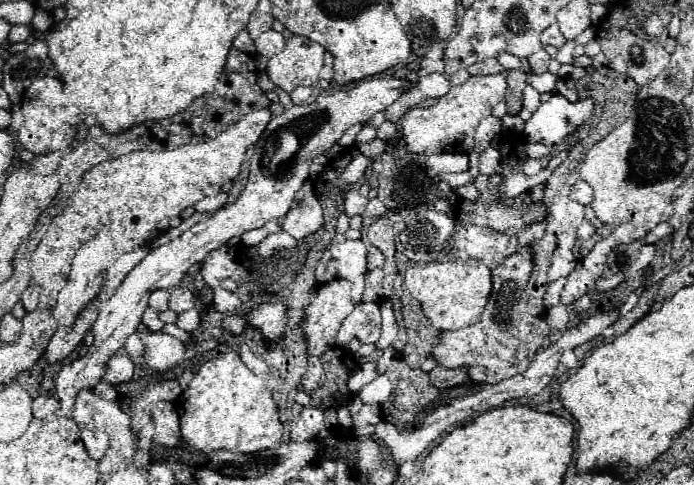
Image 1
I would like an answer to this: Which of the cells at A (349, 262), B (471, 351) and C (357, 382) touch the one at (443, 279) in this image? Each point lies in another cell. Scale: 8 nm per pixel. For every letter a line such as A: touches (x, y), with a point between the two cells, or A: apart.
A: apart
B: touches (481, 313)
C: apart

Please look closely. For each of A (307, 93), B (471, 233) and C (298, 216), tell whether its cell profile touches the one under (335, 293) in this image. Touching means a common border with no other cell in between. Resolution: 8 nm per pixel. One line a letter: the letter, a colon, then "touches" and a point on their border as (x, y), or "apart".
A: apart
B: apart
C: apart

